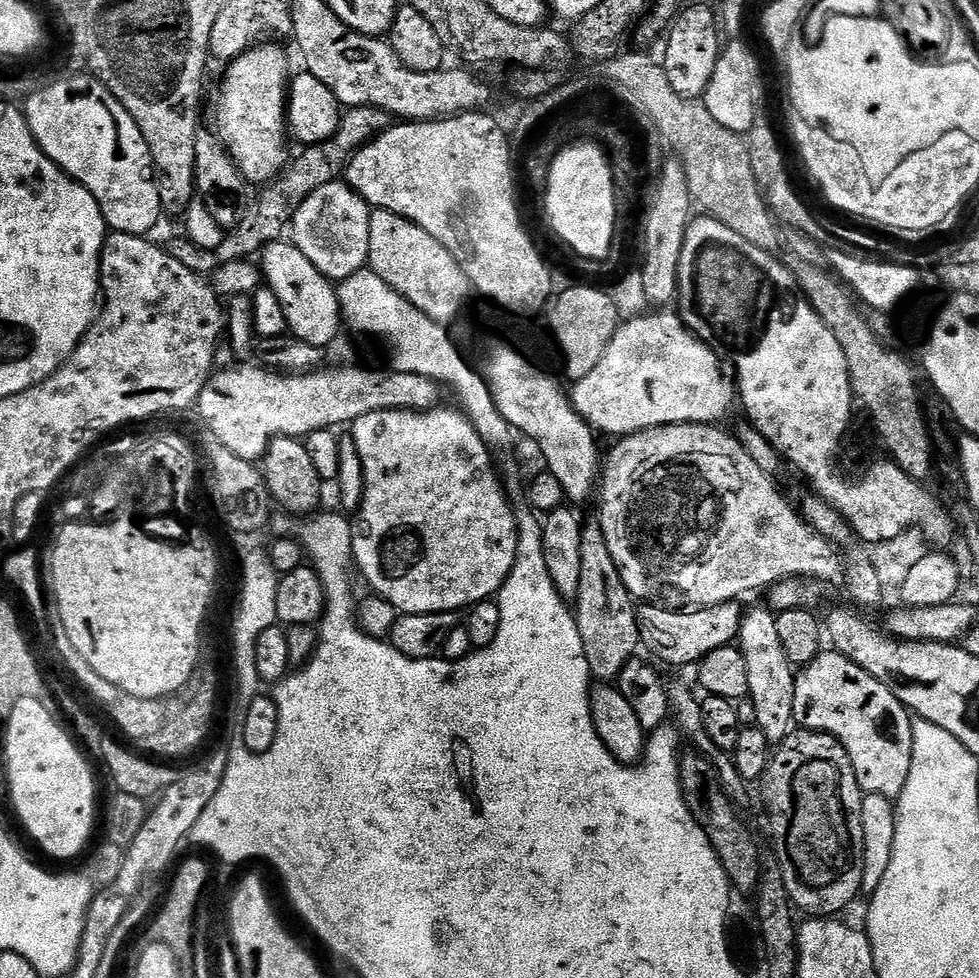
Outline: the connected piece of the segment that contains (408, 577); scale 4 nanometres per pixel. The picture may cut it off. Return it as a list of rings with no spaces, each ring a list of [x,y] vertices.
[[[437,406],[430,412],[371,412],[362,418],[353,420],[350,434],[358,446],[358,455],[362,457],[362,474],[366,478],[362,506],[354,520],[352,529],[352,558],[355,567],[362,575],[375,595],[386,598],[397,613],[434,614],[435,612],[454,612],[467,610],[483,600],[493,599],[506,582],[516,557],[516,514],[513,501],[508,499],[504,485],[498,475],[494,457],[487,446],[478,438],[474,426],[463,411],[451,412],[445,406]]]

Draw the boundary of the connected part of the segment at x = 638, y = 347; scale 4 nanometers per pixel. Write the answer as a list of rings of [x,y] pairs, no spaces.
[[[652,310],[649,316],[636,316],[633,320],[628,320],[616,328],[612,340],[609,341],[604,351],[603,358],[598,362],[598,366],[594,366],[594,370],[584,372],[581,380],[577,382],[573,388],[570,388],[570,399],[573,408],[576,409],[581,418],[587,422],[597,433],[612,436],[611,438],[623,438],[625,436],[633,436],[635,432],[647,432],[650,428],[661,428],[667,424],[711,424],[719,425],[720,420],[724,420],[732,412],[732,407],[738,404],[738,388],[730,379],[729,373],[726,371],[725,365],[722,363],[721,357],[717,356],[707,344],[701,342],[697,337],[688,331],[683,319],[675,311],[672,310]]]

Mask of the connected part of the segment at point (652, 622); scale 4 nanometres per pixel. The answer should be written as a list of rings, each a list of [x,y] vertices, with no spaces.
[[[727,600],[724,604],[710,606],[709,608],[696,608],[688,610],[692,612],[675,612],[672,608],[659,608],[656,604],[644,602],[636,609],[636,621],[638,622],[638,634],[643,651],[648,651],[649,657],[657,656],[664,664],[673,664],[676,668],[684,668],[687,664],[699,665],[706,654],[710,654],[719,648],[729,647],[737,639],[740,624],[743,621],[745,609],[735,600]]]

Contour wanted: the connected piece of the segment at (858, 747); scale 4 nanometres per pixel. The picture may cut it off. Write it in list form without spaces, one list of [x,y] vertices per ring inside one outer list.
[[[835,650],[821,651],[795,673],[794,721],[801,729],[827,732],[846,750],[861,793],[895,798],[910,776],[912,721],[909,709],[878,678]]]

